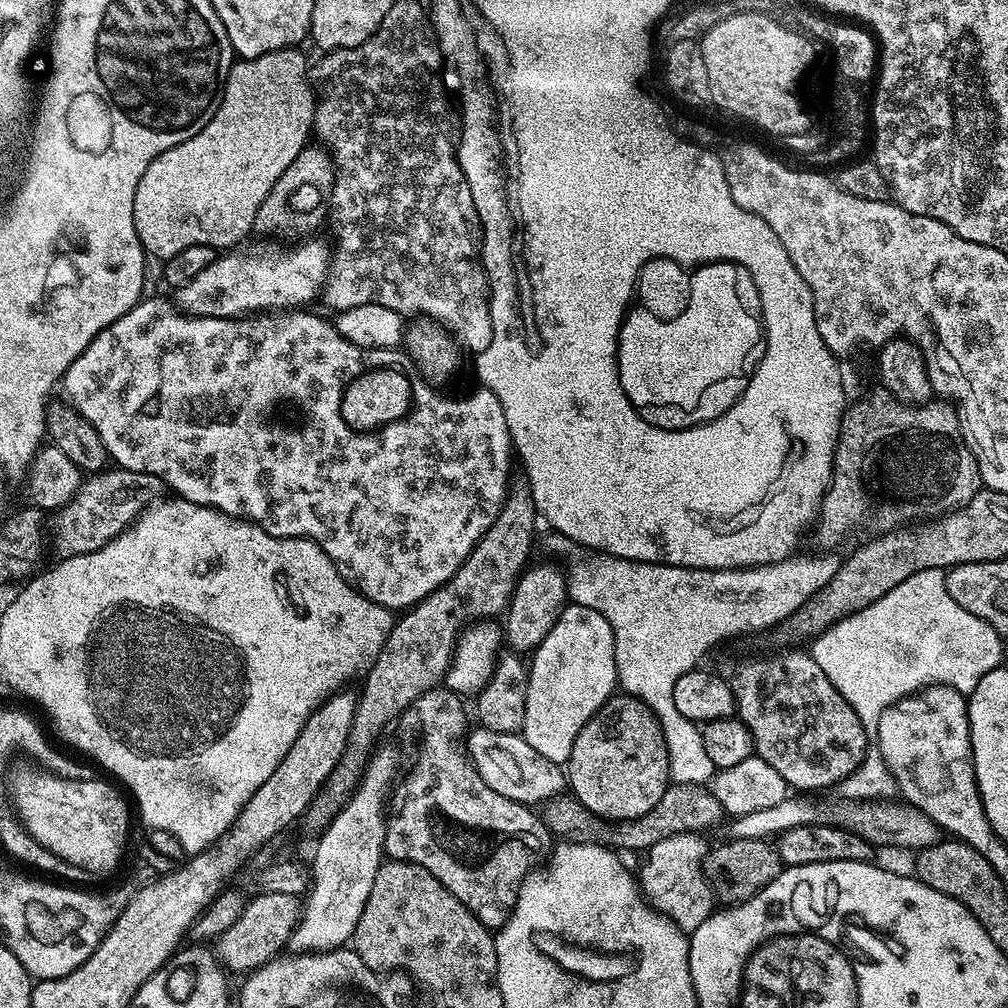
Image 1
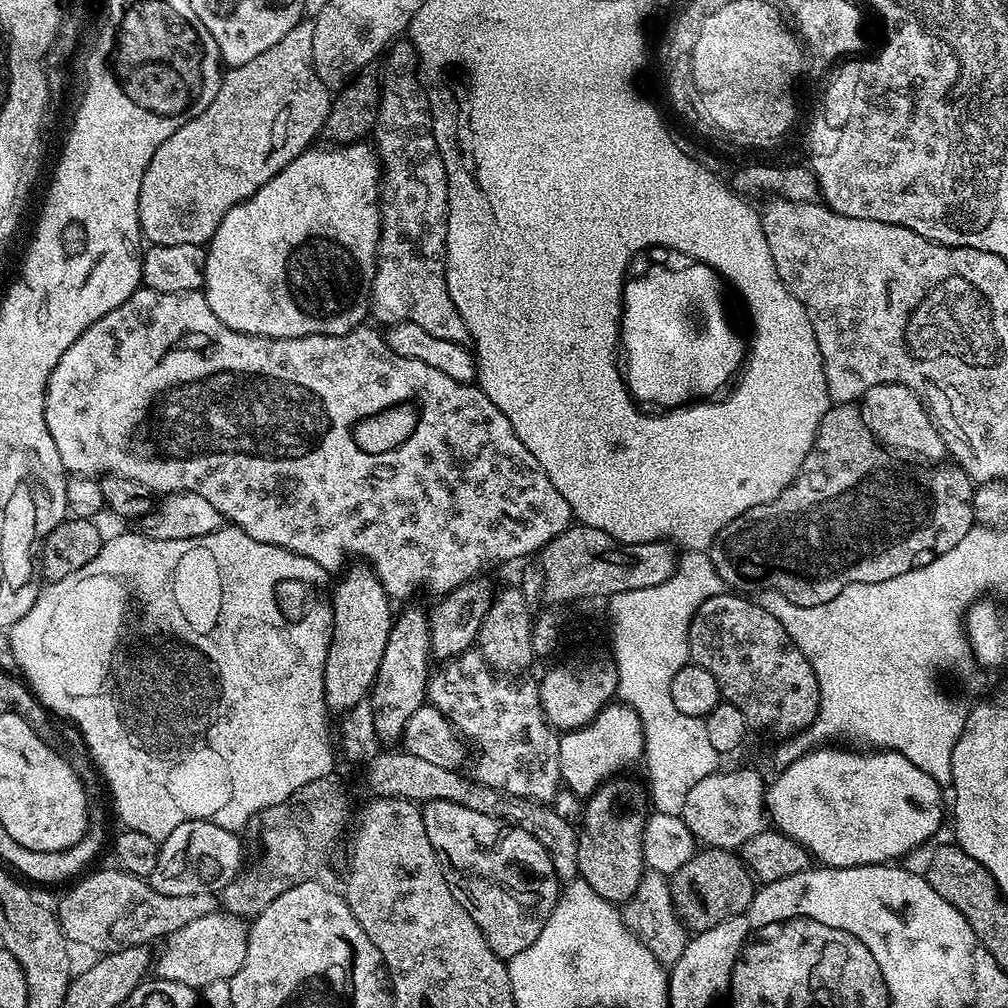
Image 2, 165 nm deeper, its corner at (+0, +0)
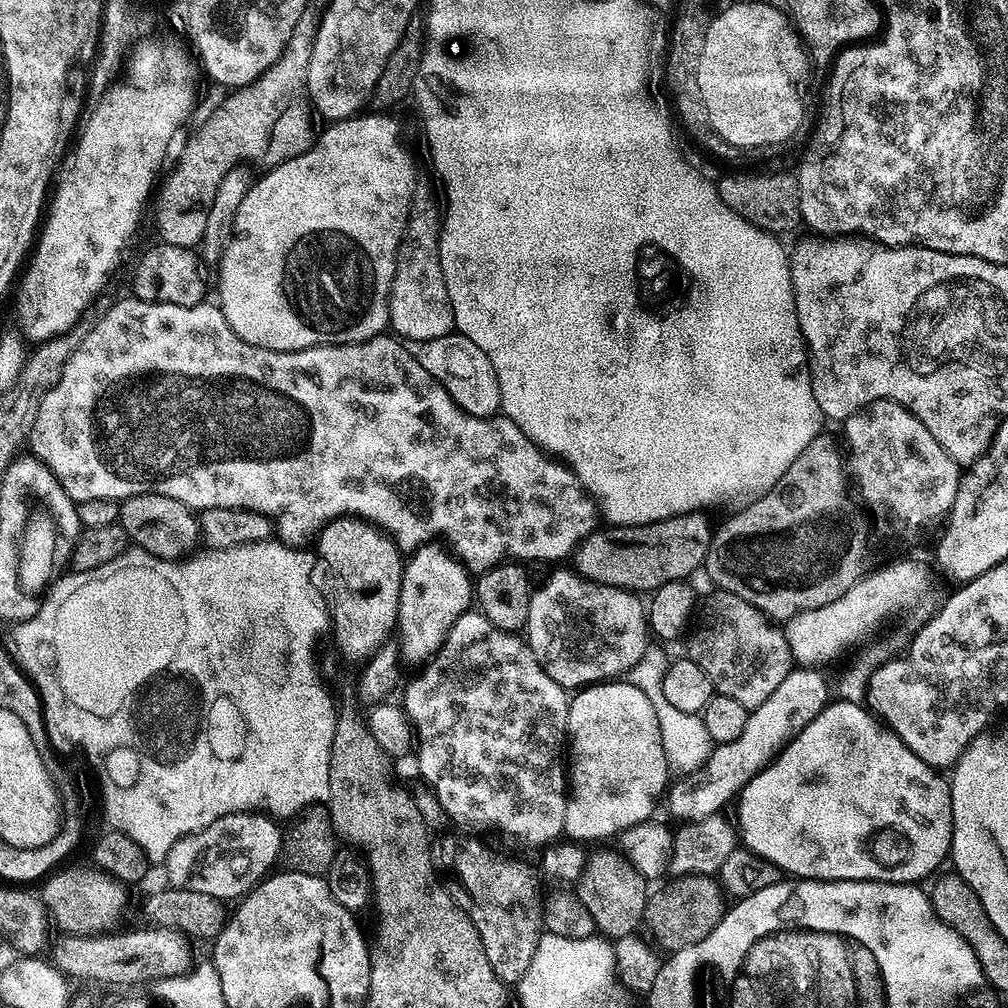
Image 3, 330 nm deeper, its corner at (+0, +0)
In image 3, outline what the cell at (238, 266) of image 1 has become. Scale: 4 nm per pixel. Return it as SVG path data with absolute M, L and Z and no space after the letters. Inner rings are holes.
M372 112L367 114L357 114L351 116L349 120L338 120L327 125L328 129L324 133L315 137L311 148L307 148L302 154L298 154L289 160L283 160L281 164L269 167L264 177L257 179L252 185L252 189L246 194L246 198L242 198L242 206L238 206L238 214L236 221L232 227L232 238L225 246L223 254L218 261L218 269L220 268L220 300L218 299L218 307L224 311L226 322L230 322L230 326L234 330L234 334L238 334L238 338L242 338L246 342L250 342L254 346L262 346L266 350L278 350L279 352L297 352L303 348L313 348L319 344L357 344L363 340L369 340L375 336L381 335L389 327L388 322L388 299L390 298L390 290L392 289L392 279L396 273L396 255L400 253L400 244L408 231L408 222L413 215L412 199L416 196L416 160L412 157L412 152L406 145L400 141L400 124L392 116L387 116L384 112Z

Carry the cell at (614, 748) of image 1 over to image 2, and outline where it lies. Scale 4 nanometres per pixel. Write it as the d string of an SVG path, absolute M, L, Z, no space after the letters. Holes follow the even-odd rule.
M619 778L609 779L587 797L584 825L578 828L577 873L594 894L620 906L629 900L646 870L642 854L642 834L646 796Z

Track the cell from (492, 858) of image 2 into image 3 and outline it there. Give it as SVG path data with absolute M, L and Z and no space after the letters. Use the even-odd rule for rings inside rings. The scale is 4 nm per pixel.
M464 840L446 849L444 864L452 868L461 886L468 891L472 903L470 915L494 974L506 986L519 985L542 935L542 902L538 900L535 870L520 860L496 857L476 840Z

